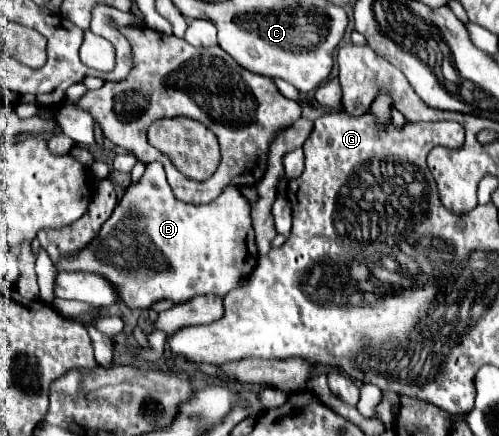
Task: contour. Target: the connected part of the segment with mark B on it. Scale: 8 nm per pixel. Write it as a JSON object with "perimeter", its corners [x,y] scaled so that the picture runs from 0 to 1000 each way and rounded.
{"perimeter":[[[299,374],[291,401],[271,429],[259,429],[246,456],[234,466],[222,502],[210,507],[194,544],[154,580],[126,589],[110,603],[114,622],[170,622],[202,626],[214,644],[234,654],[242,695],[259,709],[295,709],[299,700],[339,686],[347,695],[371,695],[395,677],[439,677],[451,681],[487,640],[495,640],[515,612],[515,562],[503,521],[503,479],[475,429],[451,429],[443,447],[415,470],[375,470],[355,461],[331,411],[323,374]]]}

